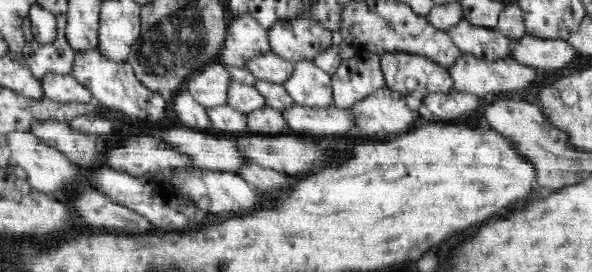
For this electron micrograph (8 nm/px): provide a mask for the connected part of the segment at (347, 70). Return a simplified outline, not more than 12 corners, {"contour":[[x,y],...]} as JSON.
{"contour":[[364,49],[332,74],[332,105],[351,108],[386,87],[380,55]]}

